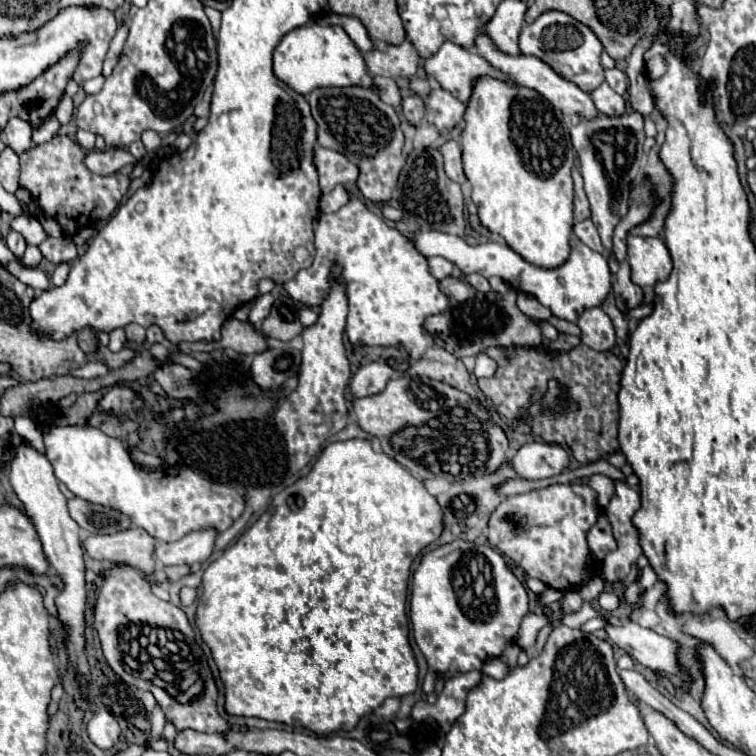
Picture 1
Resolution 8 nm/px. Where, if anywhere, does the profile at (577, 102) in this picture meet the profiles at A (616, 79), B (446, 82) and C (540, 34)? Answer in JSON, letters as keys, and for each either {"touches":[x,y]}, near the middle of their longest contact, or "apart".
{"A":"apart","B":{"touches":[491,65]},"C":{"touches":[555,71]}}

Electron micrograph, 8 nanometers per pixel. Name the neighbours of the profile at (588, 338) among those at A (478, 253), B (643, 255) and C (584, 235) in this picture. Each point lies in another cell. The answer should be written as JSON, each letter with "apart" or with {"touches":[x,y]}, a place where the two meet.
{"A":{"touches":[585,310]},"B":"apart","C":"apart"}

